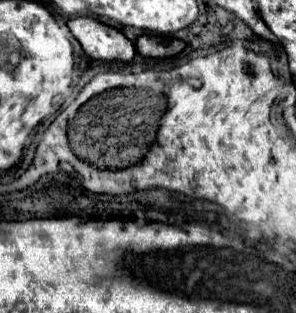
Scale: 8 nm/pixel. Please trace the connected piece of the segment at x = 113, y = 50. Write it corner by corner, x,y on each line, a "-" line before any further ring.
75,17
67,25
91,59
131,61
135,55
135,45
121,31
101,21
95,21
91,17

